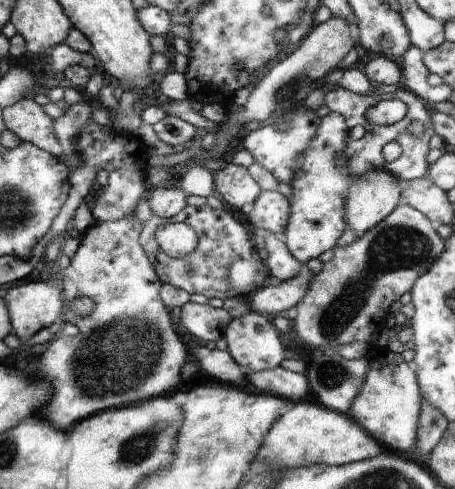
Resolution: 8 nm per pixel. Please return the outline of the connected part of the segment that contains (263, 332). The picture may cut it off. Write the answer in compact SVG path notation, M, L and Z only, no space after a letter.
M253 310L245 316L231 319L225 328L224 337L228 344L227 351L232 359L248 371L277 369L285 358L285 350L281 346L275 326L265 316Z

